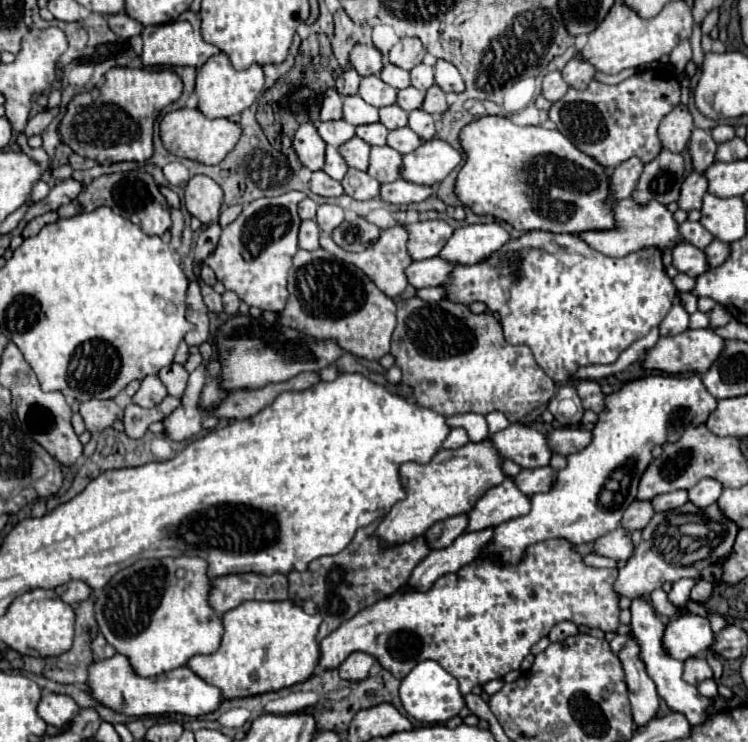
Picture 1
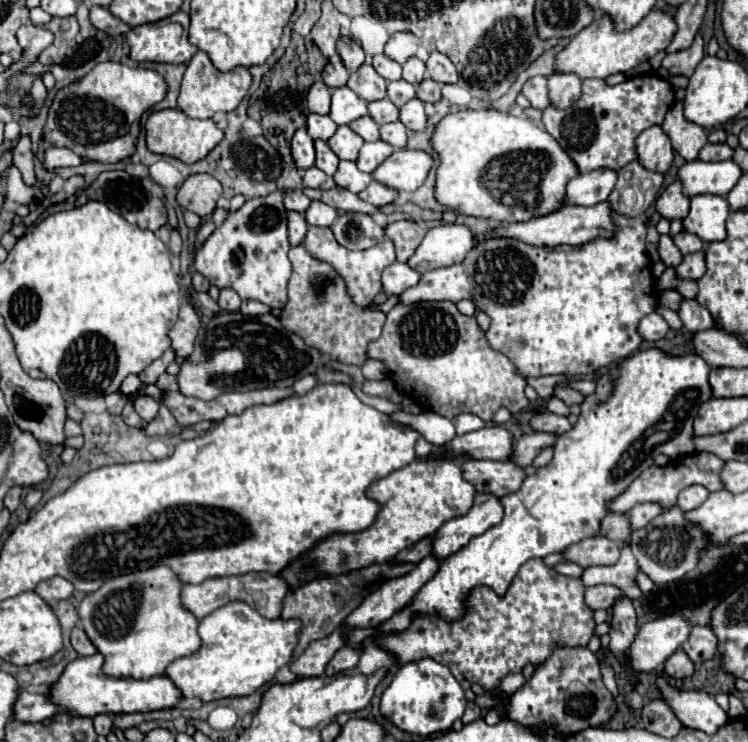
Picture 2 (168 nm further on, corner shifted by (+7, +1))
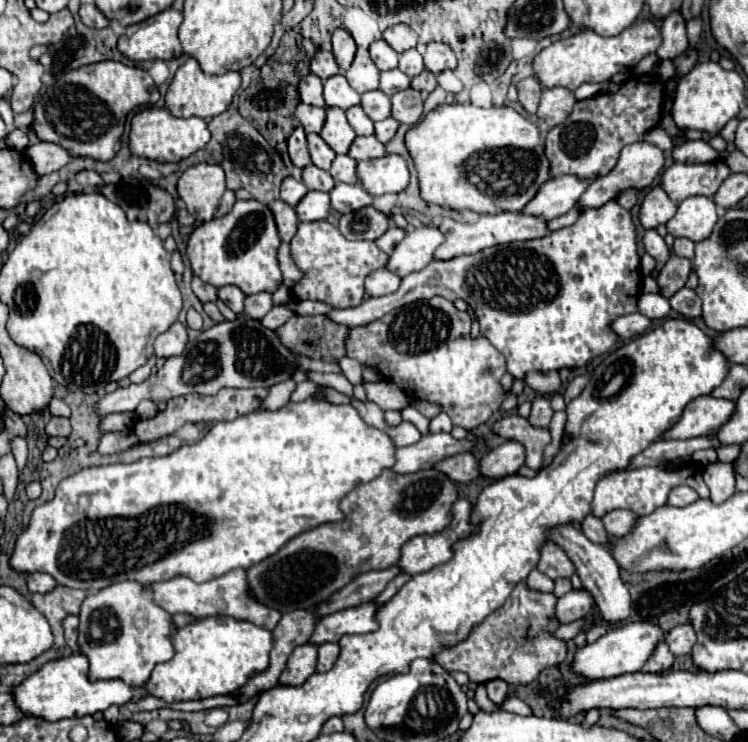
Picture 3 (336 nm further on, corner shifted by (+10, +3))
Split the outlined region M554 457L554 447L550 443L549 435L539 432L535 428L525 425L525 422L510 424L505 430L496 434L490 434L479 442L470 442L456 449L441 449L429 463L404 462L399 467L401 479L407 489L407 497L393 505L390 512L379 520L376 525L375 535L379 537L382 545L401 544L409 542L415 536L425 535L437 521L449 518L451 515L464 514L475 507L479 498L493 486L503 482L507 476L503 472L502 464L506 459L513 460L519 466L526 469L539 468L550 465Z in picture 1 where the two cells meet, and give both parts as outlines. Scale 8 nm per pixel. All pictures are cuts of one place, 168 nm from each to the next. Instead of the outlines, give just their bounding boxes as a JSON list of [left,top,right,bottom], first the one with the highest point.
[[490,422,554,469],[375,435,507,545]]

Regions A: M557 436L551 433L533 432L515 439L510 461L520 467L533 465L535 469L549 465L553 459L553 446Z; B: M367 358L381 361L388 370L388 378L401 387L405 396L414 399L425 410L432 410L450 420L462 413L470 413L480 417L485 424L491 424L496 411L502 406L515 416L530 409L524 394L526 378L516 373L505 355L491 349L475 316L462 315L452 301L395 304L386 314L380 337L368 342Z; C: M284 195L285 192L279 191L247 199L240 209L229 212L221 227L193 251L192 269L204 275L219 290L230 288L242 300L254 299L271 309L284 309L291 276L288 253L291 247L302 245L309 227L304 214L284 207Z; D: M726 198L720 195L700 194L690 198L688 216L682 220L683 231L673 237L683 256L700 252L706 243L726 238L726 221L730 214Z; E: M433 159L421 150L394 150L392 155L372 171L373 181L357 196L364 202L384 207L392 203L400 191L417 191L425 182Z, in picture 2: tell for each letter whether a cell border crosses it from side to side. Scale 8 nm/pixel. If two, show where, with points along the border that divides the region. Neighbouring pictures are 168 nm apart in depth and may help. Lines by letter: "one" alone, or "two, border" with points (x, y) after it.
A: two, border (552, 446), (544, 446), (533, 458), (533, 464)
B: one
C: two, border (287, 210), (287, 239), (291, 246)
D: two, border (683, 230), (695, 234), (705, 243)
E: two, border (373, 180), (378, 180), (398, 192)

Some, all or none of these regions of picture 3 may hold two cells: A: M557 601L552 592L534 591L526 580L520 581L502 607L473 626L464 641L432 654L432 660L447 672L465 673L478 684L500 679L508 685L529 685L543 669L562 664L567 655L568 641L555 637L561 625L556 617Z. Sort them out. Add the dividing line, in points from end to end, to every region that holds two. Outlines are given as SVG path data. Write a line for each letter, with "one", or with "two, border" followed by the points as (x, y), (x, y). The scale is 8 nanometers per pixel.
A: one

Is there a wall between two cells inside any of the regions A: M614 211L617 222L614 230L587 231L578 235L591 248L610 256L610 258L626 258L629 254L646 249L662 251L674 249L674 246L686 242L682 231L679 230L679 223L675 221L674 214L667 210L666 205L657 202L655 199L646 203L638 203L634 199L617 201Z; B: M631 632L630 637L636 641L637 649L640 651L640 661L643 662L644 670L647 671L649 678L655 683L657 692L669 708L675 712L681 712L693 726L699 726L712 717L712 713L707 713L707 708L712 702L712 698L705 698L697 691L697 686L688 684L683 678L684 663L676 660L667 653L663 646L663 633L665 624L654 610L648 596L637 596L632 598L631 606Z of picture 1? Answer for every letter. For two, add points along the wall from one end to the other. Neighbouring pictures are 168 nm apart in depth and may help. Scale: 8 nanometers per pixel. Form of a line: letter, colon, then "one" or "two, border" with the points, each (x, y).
A: one
B: one

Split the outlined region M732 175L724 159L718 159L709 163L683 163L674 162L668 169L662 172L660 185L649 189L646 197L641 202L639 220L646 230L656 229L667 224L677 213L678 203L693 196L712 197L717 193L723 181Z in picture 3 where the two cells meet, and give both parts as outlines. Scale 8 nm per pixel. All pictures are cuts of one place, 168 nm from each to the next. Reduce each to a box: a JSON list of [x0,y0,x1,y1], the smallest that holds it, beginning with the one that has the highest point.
[[660,159,732,204],[639,186,678,230]]

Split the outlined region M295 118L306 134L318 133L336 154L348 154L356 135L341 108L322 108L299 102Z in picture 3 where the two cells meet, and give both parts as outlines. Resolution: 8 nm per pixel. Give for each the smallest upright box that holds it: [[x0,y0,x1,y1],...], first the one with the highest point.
[[295,102,326,134],[320,108,356,154]]

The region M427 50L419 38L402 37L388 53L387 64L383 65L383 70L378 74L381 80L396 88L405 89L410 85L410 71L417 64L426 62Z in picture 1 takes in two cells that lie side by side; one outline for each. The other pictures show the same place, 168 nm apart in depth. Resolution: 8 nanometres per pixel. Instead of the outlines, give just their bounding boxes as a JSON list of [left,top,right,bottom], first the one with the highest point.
[[388,37,427,71],[378,62,410,90]]

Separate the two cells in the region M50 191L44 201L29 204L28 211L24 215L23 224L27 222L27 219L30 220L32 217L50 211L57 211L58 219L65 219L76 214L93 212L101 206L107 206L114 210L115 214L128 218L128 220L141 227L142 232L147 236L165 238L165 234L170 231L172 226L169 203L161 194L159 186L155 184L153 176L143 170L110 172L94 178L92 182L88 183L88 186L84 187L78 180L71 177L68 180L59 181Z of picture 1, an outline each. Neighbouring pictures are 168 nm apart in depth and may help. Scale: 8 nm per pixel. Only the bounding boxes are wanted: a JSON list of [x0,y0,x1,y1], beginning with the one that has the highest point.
[[57,170,172,238],[23,177,82,224]]

